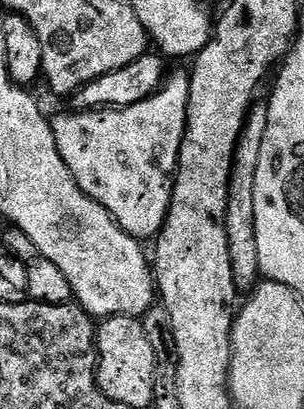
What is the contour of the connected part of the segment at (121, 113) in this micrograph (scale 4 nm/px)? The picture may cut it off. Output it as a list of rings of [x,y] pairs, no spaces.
[[[171,70],[162,86],[136,105],[97,111],[70,109],[67,115],[53,116],[56,149],[76,185],[136,240],[153,240],[166,220],[189,96],[189,74]]]

